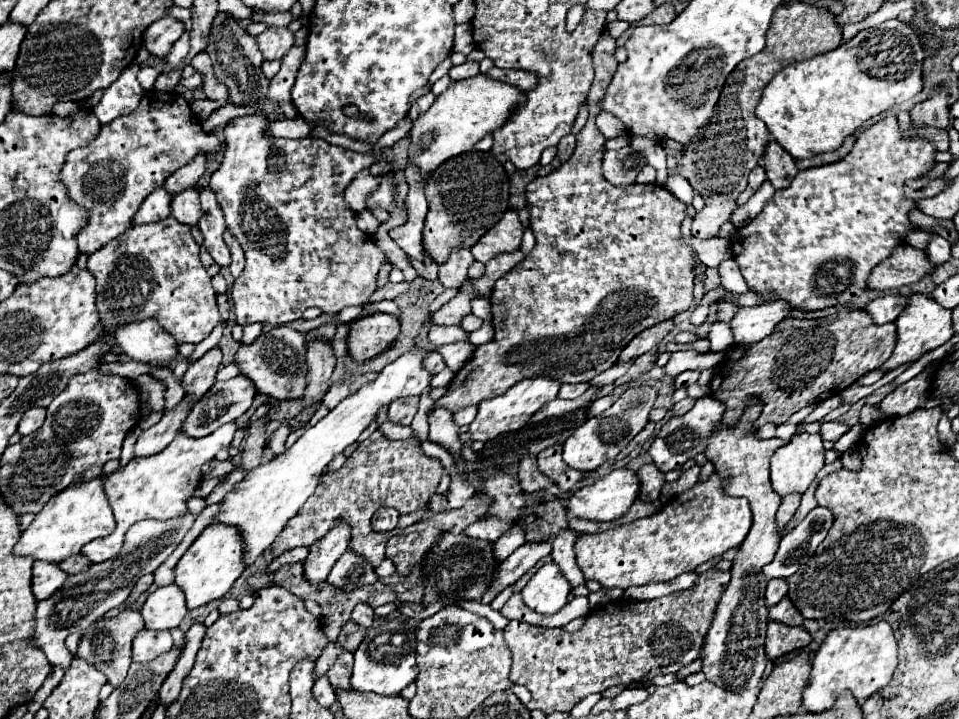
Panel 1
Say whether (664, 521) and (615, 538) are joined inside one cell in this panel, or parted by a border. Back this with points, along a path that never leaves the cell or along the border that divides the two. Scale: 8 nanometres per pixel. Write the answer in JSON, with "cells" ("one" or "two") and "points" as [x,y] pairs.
{"cells":"one","points":[[640,531]]}

